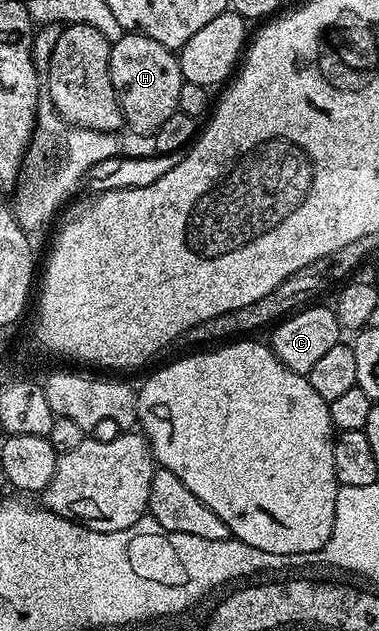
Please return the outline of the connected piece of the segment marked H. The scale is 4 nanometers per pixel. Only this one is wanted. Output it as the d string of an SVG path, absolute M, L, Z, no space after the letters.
M139 32L122 35L111 45L109 70L113 90L123 111L123 123L137 135L154 137L155 131L169 119L169 114L179 111L177 93L184 81L182 68L178 55L161 42Z

